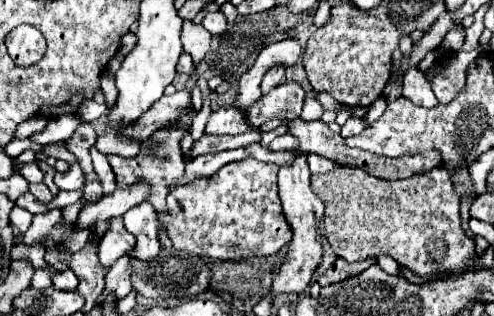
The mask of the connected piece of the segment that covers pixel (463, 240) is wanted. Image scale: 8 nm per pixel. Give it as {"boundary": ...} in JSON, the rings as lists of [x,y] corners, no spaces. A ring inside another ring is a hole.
{"boundary":[[[341,166],[327,174],[311,174],[311,188],[325,204],[327,240],[347,262],[387,254],[419,276],[463,270],[471,262],[475,240],[461,230],[459,196],[441,166],[409,180],[379,180],[363,170]]]}

